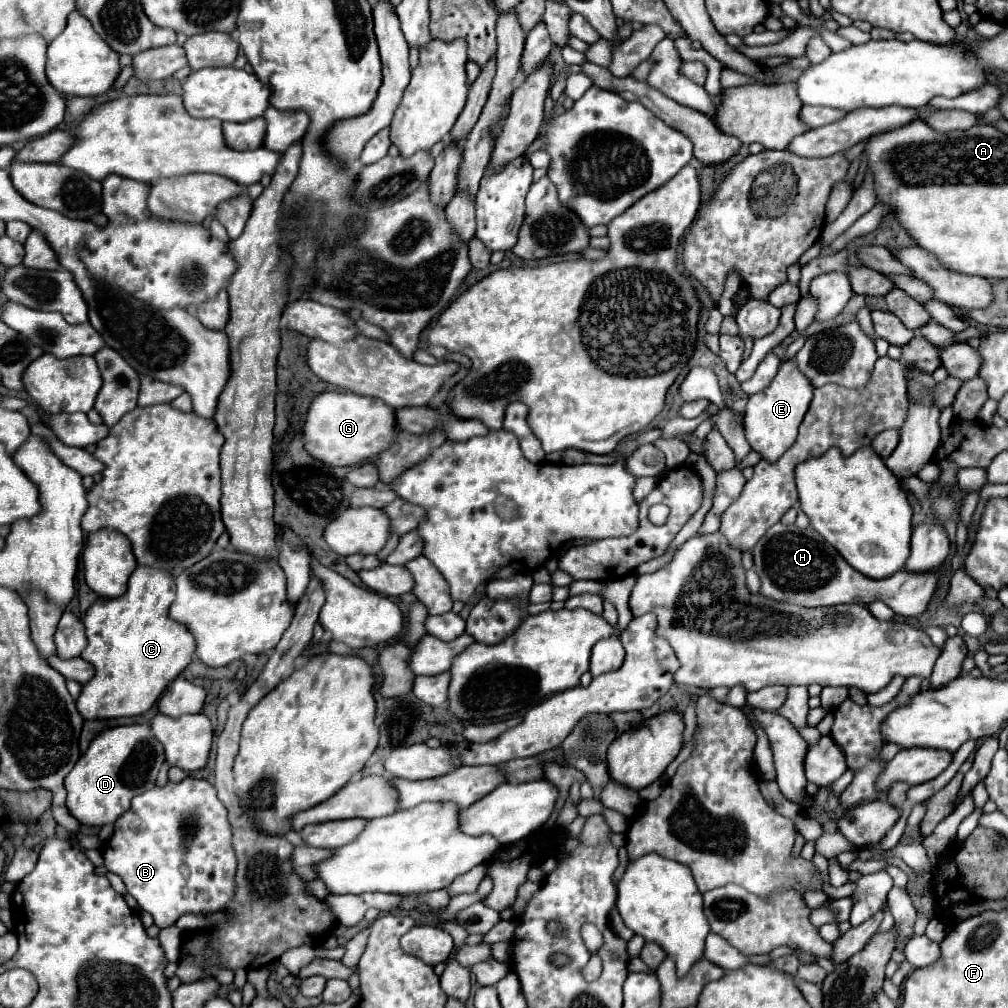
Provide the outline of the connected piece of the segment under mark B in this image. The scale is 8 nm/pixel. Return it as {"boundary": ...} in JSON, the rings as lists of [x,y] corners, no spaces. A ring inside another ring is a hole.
{"boundary":[[[185,778],[177,784],[173,782],[167,782],[163,788],[157,788],[155,790],[149,790],[141,796],[135,796],[131,800],[131,808],[121,814],[121,818],[115,822],[115,832],[111,836],[111,840],[107,842],[105,850],[103,850],[103,858],[105,858],[105,868],[113,874],[119,874],[121,880],[125,882],[125,888],[127,892],[137,900],[139,908],[149,912],[155,920],[155,924],[159,928],[167,928],[167,926],[173,926],[179,916],[183,914],[199,914],[199,916],[207,916],[207,914],[213,914],[213,912],[221,912],[221,910],[227,910],[227,904],[233,900],[235,896],[235,874],[237,874],[237,858],[235,858],[235,852],[233,852],[233,846],[231,846],[231,826],[229,826],[229,820],[227,820],[227,810],[225,806],[221,804],[221,800],[217,798],[217,792],[215,788],[207,782],[207,780],[197,780],[197,778]]]}

